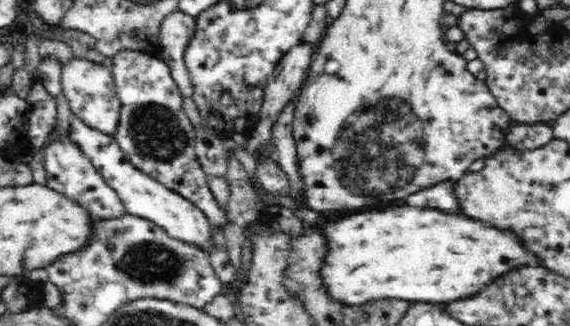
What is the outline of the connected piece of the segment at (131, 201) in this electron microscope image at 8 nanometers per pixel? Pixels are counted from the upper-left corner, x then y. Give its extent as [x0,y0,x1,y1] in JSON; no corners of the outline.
[66,111,210,251]

